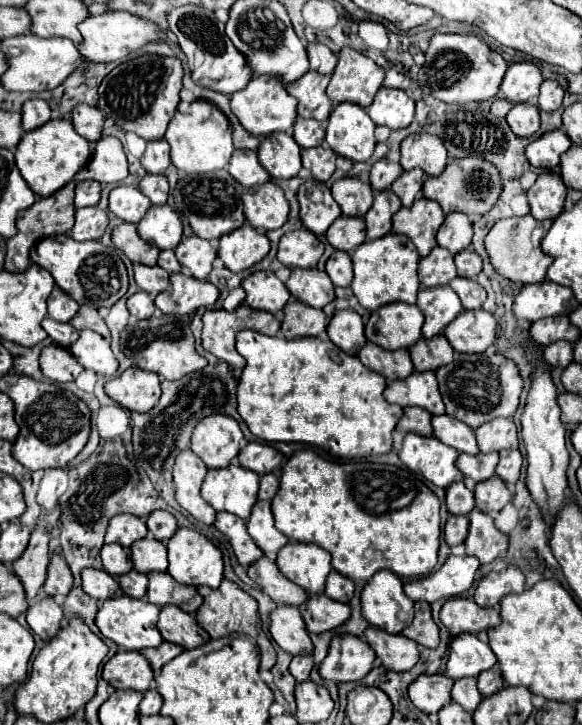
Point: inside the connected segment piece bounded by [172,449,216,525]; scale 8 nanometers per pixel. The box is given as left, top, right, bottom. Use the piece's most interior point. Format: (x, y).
(189, 471)

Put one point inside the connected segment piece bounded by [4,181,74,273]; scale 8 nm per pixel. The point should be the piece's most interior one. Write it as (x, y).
(54, 215)

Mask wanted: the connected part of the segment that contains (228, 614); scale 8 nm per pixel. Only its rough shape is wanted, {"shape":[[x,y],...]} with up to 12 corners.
{"shape":[[224,579],[200,587],[196,621],[212,639],[252,637],[260,669],[272,669],[276,651],[260,627],[256,601]]}

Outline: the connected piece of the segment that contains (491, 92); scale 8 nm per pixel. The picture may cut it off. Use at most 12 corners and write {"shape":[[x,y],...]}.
{"shape":[[434,35],[418,83],[466,105],[492,99],[508,63],[476,35]]}

